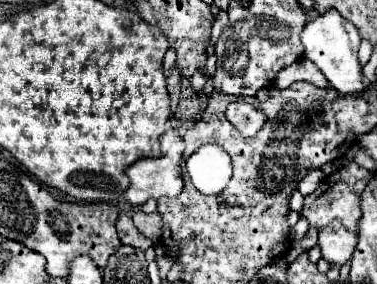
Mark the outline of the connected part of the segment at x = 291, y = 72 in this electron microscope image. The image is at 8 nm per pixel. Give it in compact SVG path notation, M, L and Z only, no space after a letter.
M302 59L302 61L296 61L294 65L286 67L284 71L280 71L280 75L276 77L276 83L278 87L290 87L292 83L296 81L308 81L316 87L324 87L324 89L330 89L330 83L328 79L322 75L322 71L308 59Z

